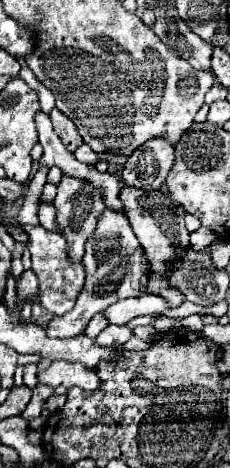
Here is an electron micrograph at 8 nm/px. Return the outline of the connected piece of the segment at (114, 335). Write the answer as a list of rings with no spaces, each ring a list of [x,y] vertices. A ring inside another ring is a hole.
[[[109,324],[95,340],[99,346],[123,346],[131,336],[133,336],[133,328]]]

